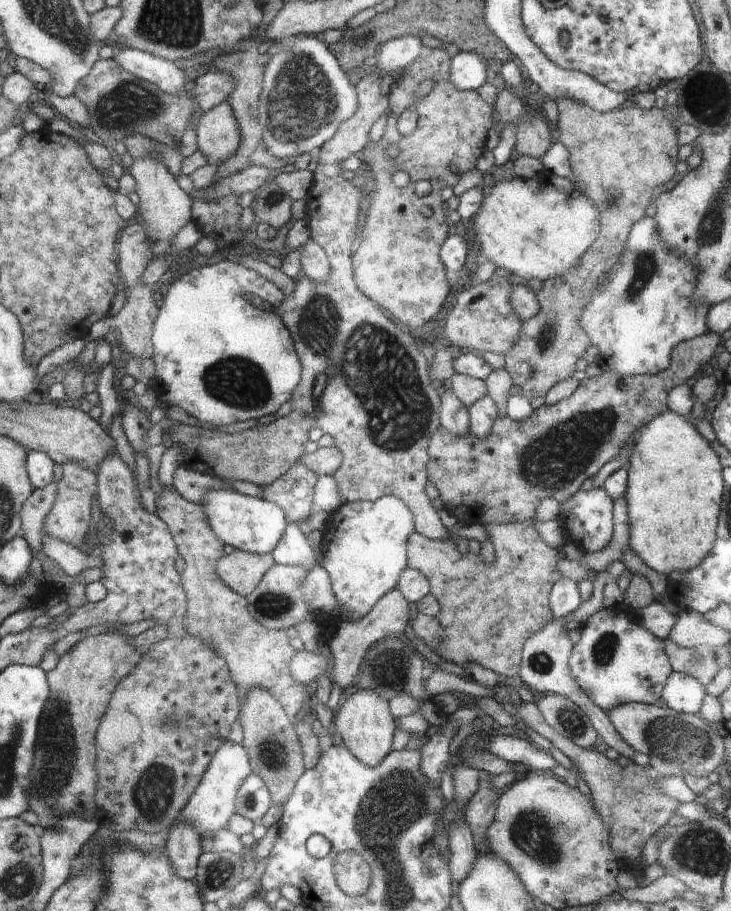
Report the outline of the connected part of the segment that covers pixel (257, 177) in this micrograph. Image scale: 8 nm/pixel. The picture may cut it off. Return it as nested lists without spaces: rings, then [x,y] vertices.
[[[254,165],[245,171],[240,171],[239,173],[226,177],[221,181],[214,182],[214,184],[206,190],[194,190],[192,196],[194,200],[198,197],[202,197],[203,199],[218,198],[220,195],[229,192],[236,193],[237,196],[240,196],[241,194],[255,191],[268,180],[268,176],[270,176],[269,168]]]

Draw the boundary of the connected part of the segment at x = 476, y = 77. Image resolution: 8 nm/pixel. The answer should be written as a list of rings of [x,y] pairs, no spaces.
[[[460,51],[451,58],[451,81],[457,89],[476,91],[488,84],[488,59],[474,51]]]

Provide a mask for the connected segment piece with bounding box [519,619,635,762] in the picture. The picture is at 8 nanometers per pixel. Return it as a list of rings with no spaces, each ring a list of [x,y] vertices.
[[[554,619],[548,626],[527,640],[526,646],[523,647],[523,658],[519,672],[522,682],[536,692],[554,693],[573,700],[587,714],[595,731],[602,736],[604,742],[620,755],[622,754],[634,762],[633,748],[618,734],[608,715],[588,698],[588,695],[576,684],[575,678],[572,678],[568,659],[572,654],[573,644],[568,638],[568,631],[563,628],[564,625],[562,619]]]

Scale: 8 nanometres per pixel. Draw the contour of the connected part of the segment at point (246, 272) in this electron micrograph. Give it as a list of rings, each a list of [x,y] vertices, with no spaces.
[[[232,258],[216,262],[216,264],[200,266],[190,270],[177,280],[167,280],[164,288],[164,303],[159,308],[156,320],[153,324],[152,344],[153,358],[155,362],[155,377],[152,385],[158,390],[159,397],[167,404],[176,404],[189,415],[198,418],[200,422],[208,422],[214,426],[228,426],[235,422],[246,420],[258,420],[267,414],[276,413],[276,410],[290,400],[292,392],[296,390],[301,379],[301,362],[294,348],[289,330],[282,324],[280,316],[276,314],[279,302],[285,299],[284,293],[269,282],[266,277],[255,271],[247,269],[232,260]]]

